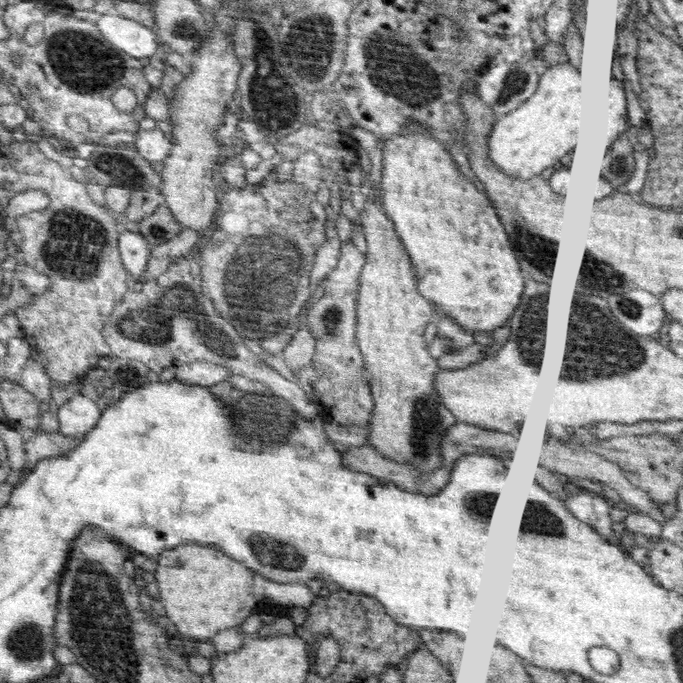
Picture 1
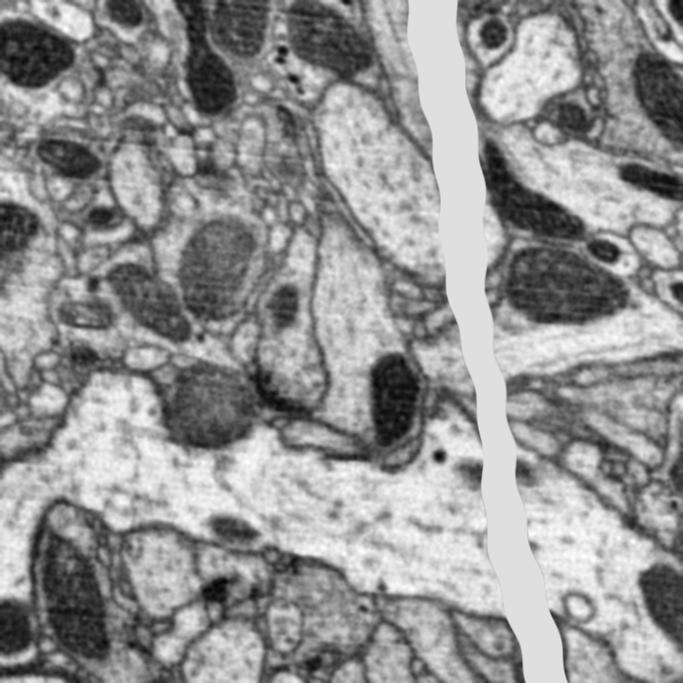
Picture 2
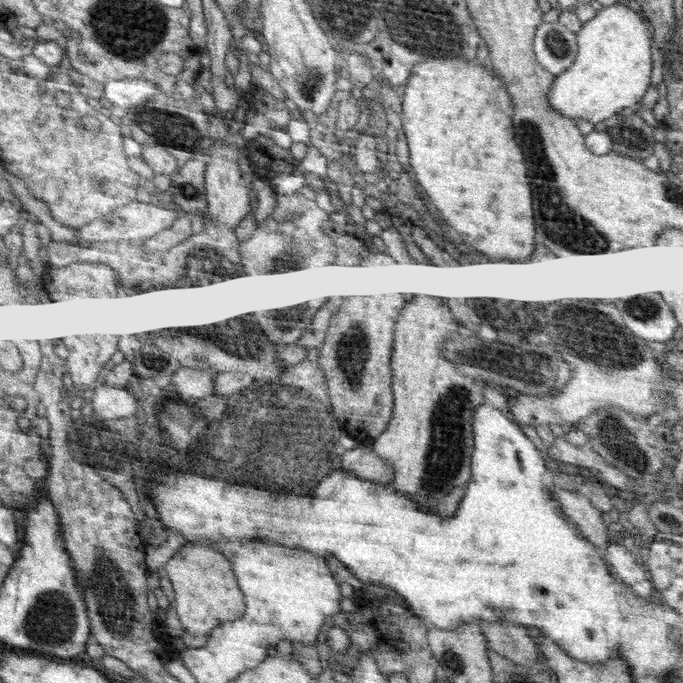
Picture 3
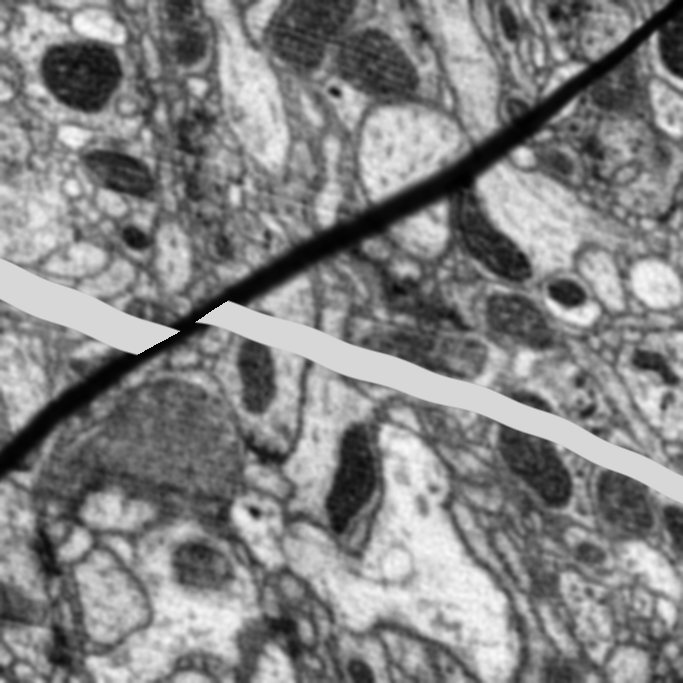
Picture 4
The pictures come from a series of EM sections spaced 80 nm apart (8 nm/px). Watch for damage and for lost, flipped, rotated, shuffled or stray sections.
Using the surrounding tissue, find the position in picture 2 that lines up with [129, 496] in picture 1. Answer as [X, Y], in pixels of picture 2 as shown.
[100, 479]

